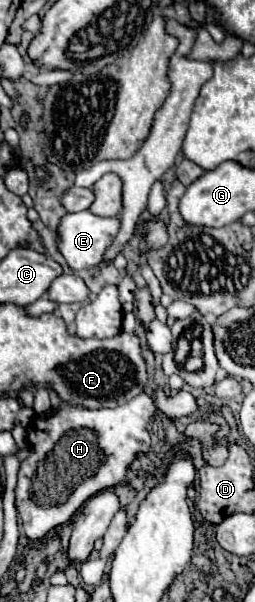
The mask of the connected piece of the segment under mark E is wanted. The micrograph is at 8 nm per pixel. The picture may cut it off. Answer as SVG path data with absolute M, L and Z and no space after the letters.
M91 211L69 213L61 219L61 225L59 225L59 251L67 259L67 265L75 271L99 265L103 261L105 251L111 247L119 227L121 227L119 217L99 217L99 215L93 215Z

